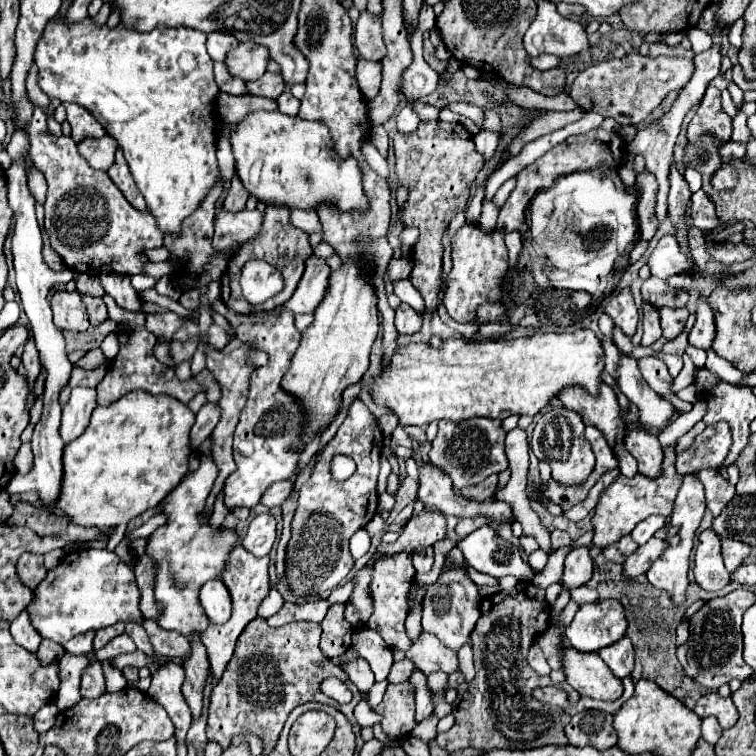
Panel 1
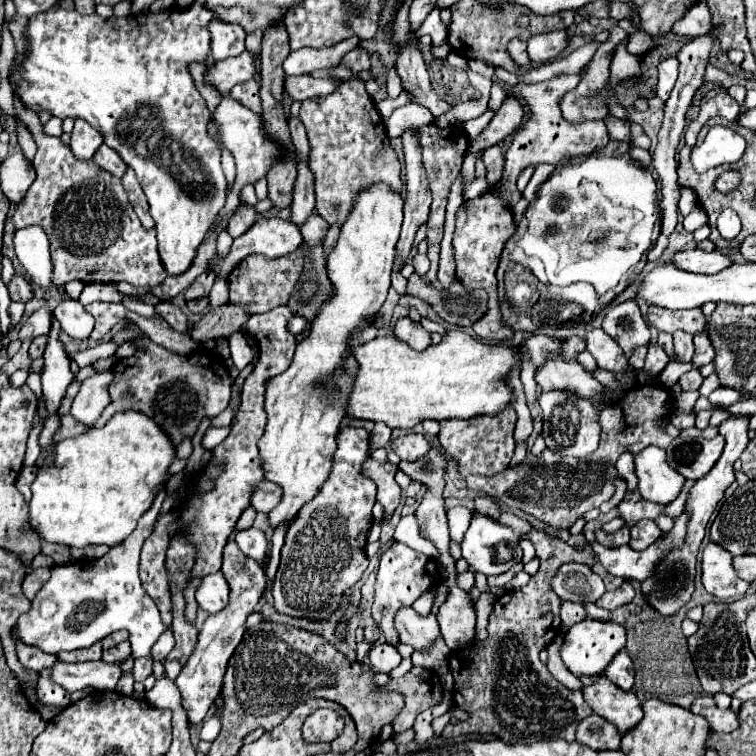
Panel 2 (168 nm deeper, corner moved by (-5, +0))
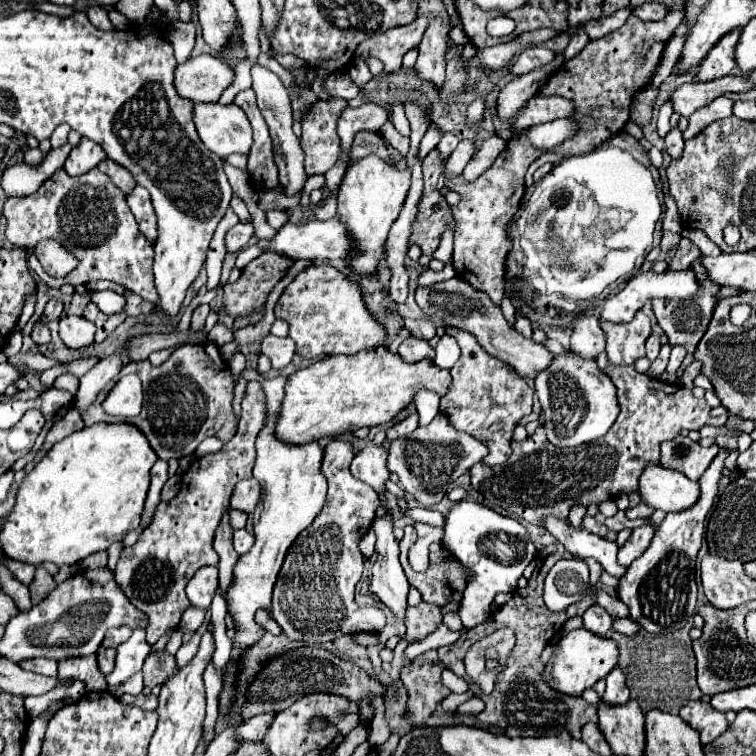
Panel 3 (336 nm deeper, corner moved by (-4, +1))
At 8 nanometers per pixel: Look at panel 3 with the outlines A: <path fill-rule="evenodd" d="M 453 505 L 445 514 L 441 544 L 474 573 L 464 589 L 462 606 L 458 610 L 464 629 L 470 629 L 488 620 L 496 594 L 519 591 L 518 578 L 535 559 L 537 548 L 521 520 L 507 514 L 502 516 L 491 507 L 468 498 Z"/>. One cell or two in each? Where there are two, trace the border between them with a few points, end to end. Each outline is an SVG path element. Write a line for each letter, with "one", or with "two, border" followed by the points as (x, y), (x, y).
A: one

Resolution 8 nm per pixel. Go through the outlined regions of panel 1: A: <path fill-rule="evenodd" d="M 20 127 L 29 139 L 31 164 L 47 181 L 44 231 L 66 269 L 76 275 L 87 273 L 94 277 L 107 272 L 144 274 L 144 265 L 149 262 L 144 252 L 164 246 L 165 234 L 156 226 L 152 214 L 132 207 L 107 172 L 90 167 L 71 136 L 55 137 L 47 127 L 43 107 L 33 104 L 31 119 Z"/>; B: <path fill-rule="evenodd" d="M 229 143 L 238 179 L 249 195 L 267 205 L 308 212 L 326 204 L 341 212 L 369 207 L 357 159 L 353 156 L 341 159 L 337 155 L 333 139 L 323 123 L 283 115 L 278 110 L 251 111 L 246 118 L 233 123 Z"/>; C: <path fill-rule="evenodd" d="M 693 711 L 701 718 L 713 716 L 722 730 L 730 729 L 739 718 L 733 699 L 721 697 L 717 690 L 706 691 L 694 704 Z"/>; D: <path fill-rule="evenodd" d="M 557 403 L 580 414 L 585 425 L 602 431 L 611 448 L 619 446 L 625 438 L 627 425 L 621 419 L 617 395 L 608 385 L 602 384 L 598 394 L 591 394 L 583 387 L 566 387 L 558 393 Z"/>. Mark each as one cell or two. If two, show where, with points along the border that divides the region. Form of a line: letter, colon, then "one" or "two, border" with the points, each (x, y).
A: one
B: one
C: one
D: one

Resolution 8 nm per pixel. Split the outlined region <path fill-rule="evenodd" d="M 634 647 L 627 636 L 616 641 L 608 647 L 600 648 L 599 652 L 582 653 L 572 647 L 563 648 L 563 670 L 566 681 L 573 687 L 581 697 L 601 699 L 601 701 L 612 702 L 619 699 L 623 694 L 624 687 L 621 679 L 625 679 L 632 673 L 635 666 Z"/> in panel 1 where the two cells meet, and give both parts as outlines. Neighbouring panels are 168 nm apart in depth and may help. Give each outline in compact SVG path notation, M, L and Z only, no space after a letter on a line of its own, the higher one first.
M627 636L608 647L600 648L598 655L617 679L625 679L634 669L634 647Z
M566 645L563 648L563 670L565 682L581 697L612 702L623 694L622 681L613 675L598 652L582 653Z

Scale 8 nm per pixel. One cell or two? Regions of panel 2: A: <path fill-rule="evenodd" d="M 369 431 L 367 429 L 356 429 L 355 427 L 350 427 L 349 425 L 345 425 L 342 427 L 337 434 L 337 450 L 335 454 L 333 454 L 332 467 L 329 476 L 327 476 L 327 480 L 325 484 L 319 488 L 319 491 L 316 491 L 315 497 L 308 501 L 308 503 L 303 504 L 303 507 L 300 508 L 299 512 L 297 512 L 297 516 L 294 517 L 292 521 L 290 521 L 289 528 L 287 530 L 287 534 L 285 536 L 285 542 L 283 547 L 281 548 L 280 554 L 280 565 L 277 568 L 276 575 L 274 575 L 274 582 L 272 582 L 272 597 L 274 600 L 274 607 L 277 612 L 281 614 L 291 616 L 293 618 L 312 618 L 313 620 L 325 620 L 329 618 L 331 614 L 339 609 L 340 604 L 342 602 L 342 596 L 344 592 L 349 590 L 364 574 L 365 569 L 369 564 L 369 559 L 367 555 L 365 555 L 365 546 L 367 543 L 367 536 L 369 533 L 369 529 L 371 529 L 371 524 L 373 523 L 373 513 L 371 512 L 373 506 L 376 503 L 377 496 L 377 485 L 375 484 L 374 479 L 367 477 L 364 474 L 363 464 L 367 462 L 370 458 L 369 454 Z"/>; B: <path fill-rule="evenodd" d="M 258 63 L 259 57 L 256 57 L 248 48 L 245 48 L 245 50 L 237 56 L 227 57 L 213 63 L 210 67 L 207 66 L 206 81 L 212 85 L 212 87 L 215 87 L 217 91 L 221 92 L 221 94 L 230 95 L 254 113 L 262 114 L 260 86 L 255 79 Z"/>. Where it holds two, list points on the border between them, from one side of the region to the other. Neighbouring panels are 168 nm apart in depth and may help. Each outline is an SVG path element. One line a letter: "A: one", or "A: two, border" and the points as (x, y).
A: one
B: two, border (254, 78), (238, 82), (230, 89), (229, 94)

